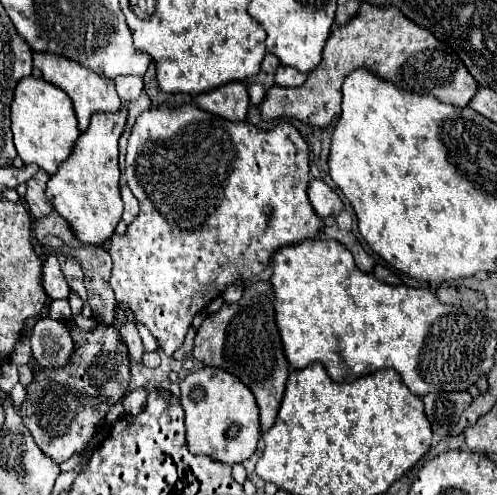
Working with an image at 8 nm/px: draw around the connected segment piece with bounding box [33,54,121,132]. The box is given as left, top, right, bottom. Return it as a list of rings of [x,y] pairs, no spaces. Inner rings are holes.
[[[33,54],[33,64],[43,72],[43,78],[67,92],[67,96],[73,100],[75,114],[79,120],[79,130],[85,132],[89,126],[89,120],[97,112],[117,112],[121,110],[121,98],[115,90],[113,80],[95,74],[93,70],[87,70],[85,66],[65,60],[65,58],[55,58],[55,54]]]

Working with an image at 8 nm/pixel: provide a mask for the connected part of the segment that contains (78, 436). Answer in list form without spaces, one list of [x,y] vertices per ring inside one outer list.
[[[69,324],[69,328],[75,342],[71,362],[63,368],[41,368],[27,388],[27,400],[19,410],[35,444],[55,464],[61,464],[87,448],[97,428],[103,424],[107,410],[123,400],[129,380],[127,346],[121,342],[115,326],[99,324],[91,332],[79,330],[75,324]]]

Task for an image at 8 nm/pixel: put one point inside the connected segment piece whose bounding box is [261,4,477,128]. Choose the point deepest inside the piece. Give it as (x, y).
(382, 40)

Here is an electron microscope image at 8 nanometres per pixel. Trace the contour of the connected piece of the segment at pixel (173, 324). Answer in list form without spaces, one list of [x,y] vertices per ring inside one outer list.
[[[195,104],[181,106],[177,110],[147,110],[137,118],[137,124],[133,126],[133,134],[129,138],[127,146],[127,160],[125,160],[125,172],[127,172],[127,184],[135,198],[139,200],[139,216],[127,226],[127,232],[123,236],[115,234],[111,238],[111,258],[113,258],[113,272],[111,272],[111,288],[115,292],[115,300],[123,306],[127,306],[135,322],[145,324],[151,334],[157,338],[159,348],[171,356],[181,344],[183,338],[191,326],[193,316],[203,310],[211,300],[221,296],[229,284],[235,284],[239,278],[249,280],[257,274],[261,274],[273,256],[275,250],[297,244],[305,238],[317,238],[323,220],[315,214],[309,198],[307,198],[307,184],[309,184],[309,148],[307,142],[301,138],[299,130],[293,128],[289,122],[279,122],[273,130],[259,130],[249,122],[231,122],[223,120],[215,114],[209,114],[205,110],[199,110]]]

